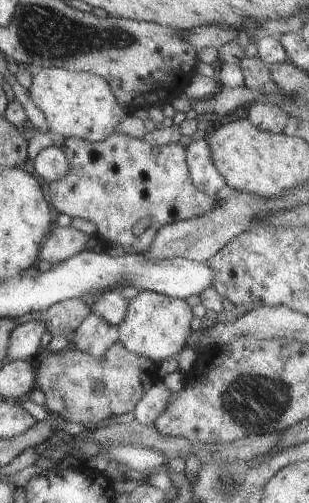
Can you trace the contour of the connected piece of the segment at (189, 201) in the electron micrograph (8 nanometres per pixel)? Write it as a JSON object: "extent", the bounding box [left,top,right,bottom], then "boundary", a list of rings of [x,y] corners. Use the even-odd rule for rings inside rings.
{"extent":[48,132,219,254],"boundary":[[[112,132],[103,140],[88,142],[68,136],[59,147],[67,157],[69,168],[64,177],[48,183],[50,206],[55,214],[64,213],[73,217],[88,219],[97,228],[102,243],[109,246],[122,245],[123,251],[129,254],[145,252],[156,231],[164,224],[177,222],[188,218],[199,217],[206,213],[219,197],[200,193],[190,181],[185,162],[185,147],[177,143],[151,146],[142,139]],[[143,217],[150,218],[150,225],[140,233],[132,234],[132,225]]]}

